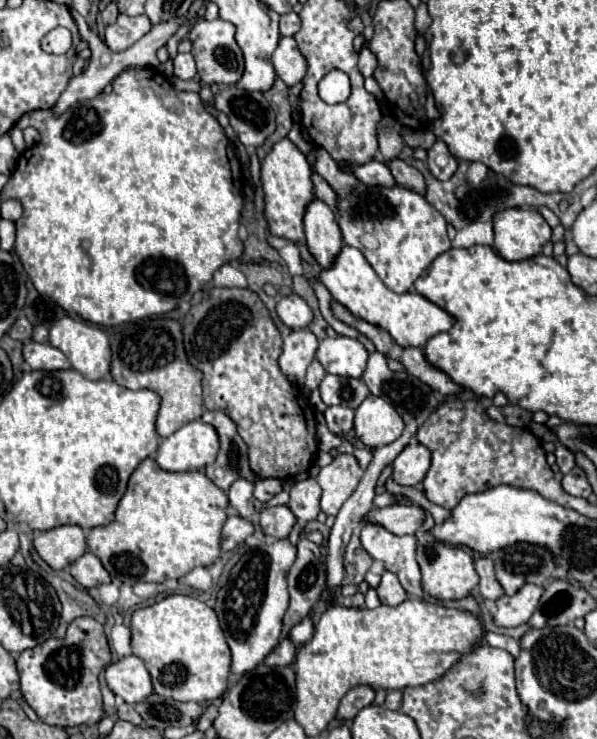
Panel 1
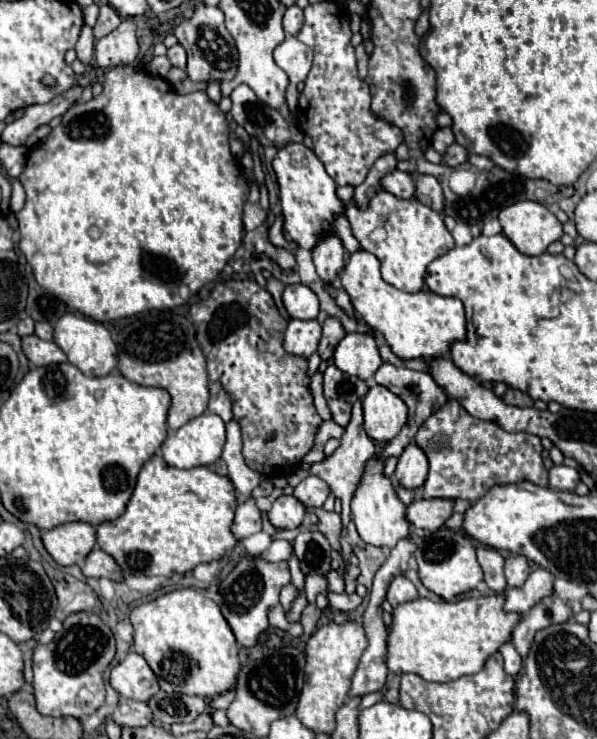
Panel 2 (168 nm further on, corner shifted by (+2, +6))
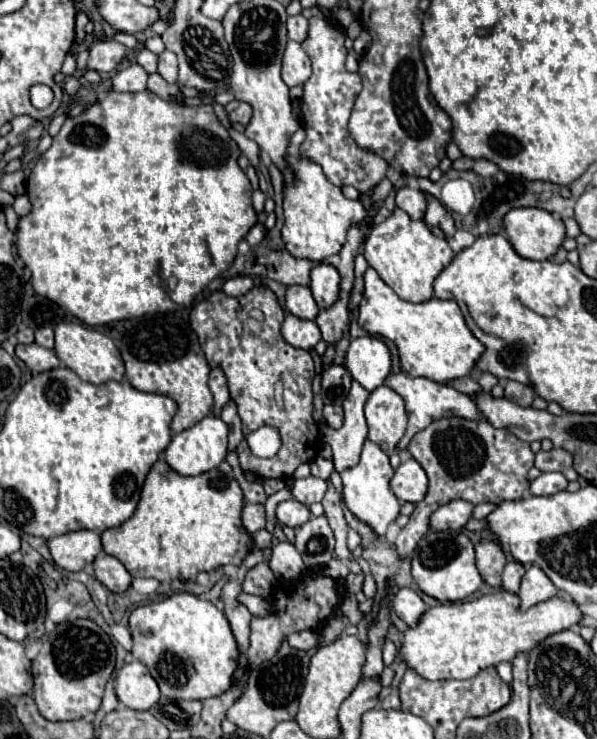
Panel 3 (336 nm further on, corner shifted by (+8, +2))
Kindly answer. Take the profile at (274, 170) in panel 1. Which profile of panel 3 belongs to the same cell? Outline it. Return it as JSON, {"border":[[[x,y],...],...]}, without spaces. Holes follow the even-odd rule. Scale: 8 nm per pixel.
{"border":[[[288,156],[292,176],[286,180],[284,188],[284,228],[282,238],[286,250],[294,258],[306,258],[312,262],[322,262],[340,252],[346,242],[346,232],[350,226],[364,226],[368,210],[360,200],[348,200],[338,186],[332,186],[324,172],[314,162],[302,156]]]}

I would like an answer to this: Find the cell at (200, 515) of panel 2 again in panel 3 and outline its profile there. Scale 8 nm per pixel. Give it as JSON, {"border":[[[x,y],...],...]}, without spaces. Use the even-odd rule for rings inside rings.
{"border":[[[160,458],[152,466],[148,476],[146,476],[146,482],[144,482],[144,488],[142,488],[142,496],[140,496],[140,502],[138,502],[138,508],[136,508],[134,516],[130,520],[126,520],[124,524],[102,532],[102,546],[104,546],[104,552],[114,556],[114,558],[118,558],[134,578],[156,578],[160,582],[172,582],[176,578],[180,578],[180,580],[196,580],[196,576],[200,572],[210,572],[210,570],[214,570],[218,566],[224,566],[224,564],[236,564],[238,566],[252,552],[252,548],[254,548],[252,534],[248,534],[248,530],[244,530],[244,526],[242,526],[242,504],[244,504],[244,496],[242,496],[242,490],[240,490],[240,486],[238,486],[234,476],[228,476],[228,474],[224,474],[220,470],[210,470],[210,472],[204,472],[204,474],[198,474],[198,476],[182,476],[182,474],[174,472],[164,458]]]}

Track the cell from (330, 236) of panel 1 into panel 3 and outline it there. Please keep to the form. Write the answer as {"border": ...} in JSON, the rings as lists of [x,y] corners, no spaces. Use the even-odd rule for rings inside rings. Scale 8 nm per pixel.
{"border":[[[318,264],[312,268],[310,282],[312,296],[320,308],[330,308],[338,300],[340,274],[332,264]]]}

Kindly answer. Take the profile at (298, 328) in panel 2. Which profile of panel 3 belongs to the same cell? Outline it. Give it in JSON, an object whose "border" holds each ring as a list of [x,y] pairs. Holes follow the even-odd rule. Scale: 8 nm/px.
{"border":[[[288,314],[284,318],[282,336],[288,344],[296,348],[304,348],[304,350],[314,348],[316,342],[322,338],[320,328],[316,326],[314,320],[302,320],[302,318],[296,318],[294,314]]]}

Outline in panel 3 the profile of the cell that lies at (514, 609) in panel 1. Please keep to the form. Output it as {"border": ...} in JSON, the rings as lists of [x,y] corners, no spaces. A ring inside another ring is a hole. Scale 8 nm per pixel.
{"border":[[[530,566],[528,572],[522,578],[522,586],[520,586],[520,600],[522,600],[522,610],[528,610],[532,606],[536,606],[538,602],[550,600],[558,594],[558,588],[552,584],[552,580],[538,568],[538,566]]]}

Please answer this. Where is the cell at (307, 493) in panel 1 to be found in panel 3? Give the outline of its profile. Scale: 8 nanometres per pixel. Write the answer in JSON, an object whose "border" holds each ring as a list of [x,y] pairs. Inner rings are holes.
{"border":[[[308,476],[308,478],[296,480],[294,486],[292,486],[294,498],[300,500],[302,504],[306,504],[306,506],[310,506],[312,502],[320,502],[324,498],[326,490],[328,490],[326,480],[316,478],[316,476]]]}

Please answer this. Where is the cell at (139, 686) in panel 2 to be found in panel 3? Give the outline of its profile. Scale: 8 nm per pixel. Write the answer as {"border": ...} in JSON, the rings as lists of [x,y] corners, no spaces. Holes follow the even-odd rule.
{"border":[[[134,660],[116,674],[116,696],[132,710],[150,710],[160,700],[160,690],[148,668]]]}

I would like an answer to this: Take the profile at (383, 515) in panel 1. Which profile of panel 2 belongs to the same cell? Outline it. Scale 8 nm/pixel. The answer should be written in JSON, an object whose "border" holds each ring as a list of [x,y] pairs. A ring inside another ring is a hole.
{"border":[[[414,500],[406,506],[406,520],[424,530],[438,530],[444,520],[452,514],[450,500]]]}

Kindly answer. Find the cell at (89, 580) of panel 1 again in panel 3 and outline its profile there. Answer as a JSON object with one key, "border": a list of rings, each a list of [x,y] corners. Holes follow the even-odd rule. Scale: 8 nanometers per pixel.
{"border":[[[104,552],[94,560],[94,574],[96,580],[100,580],[110,592],[118,592],[118,594],[126,592],[132,582],[132,576],[122,566],[122,562]]]}

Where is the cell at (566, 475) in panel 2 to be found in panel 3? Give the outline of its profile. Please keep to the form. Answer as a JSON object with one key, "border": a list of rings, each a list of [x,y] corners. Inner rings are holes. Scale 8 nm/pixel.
{"border":[[[544,472],[540,474],[532,484],[530,484],[530,494],[532,496],[550,496],[560,490],[566,490],[568,480],[560,472]]]}

